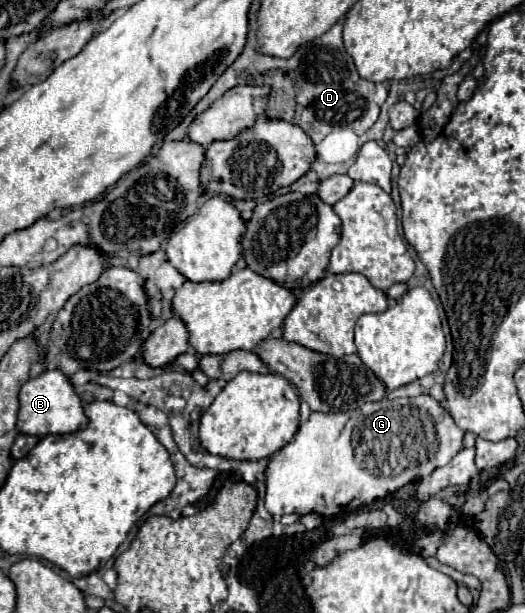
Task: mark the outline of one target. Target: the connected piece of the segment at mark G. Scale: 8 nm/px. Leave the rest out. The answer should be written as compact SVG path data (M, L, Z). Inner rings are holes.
M420 396L420 398L386 398L384 402L370 402L370 404L364 404L360 410L356 412L344 412L344 414L320 414L320 412L312 412L310 420L306 424L300 424L298 432L294 434L292 442L288 446L284 446L282 450L278 450L276 454L270 456L270 462L266 466L266 510L274 516L274 518L280 518L282 514L298 514L298 516L306 516L306 514L322 514L322 516L342 516L346 514L348 506L352 504L354 500L354 510L364 506L364 504L370 504L374 502L376 498L384 498L386 494L406 486L408 482L414 482L414 480L420 480L424 476L428 476L434 468L438 466L446 466L462 448L462 436L464 436L464 430L460 430L454 422L452 422L452 416L442 408L438 406L438 402L430 396Z

